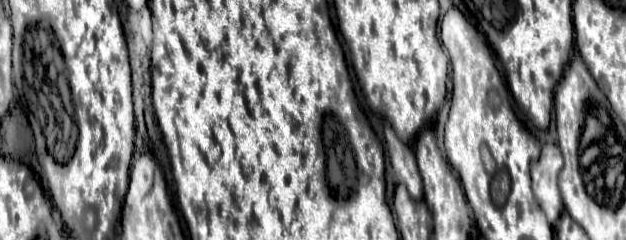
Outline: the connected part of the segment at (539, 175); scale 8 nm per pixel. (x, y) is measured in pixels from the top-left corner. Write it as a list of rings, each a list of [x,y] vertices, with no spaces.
[[[544,144],[540,160],[532,166],[532,190],[550,222],[556,222],[562,212],[562,198],[558,188],[558,174],[562,166],[564,160],[558,144]]]

